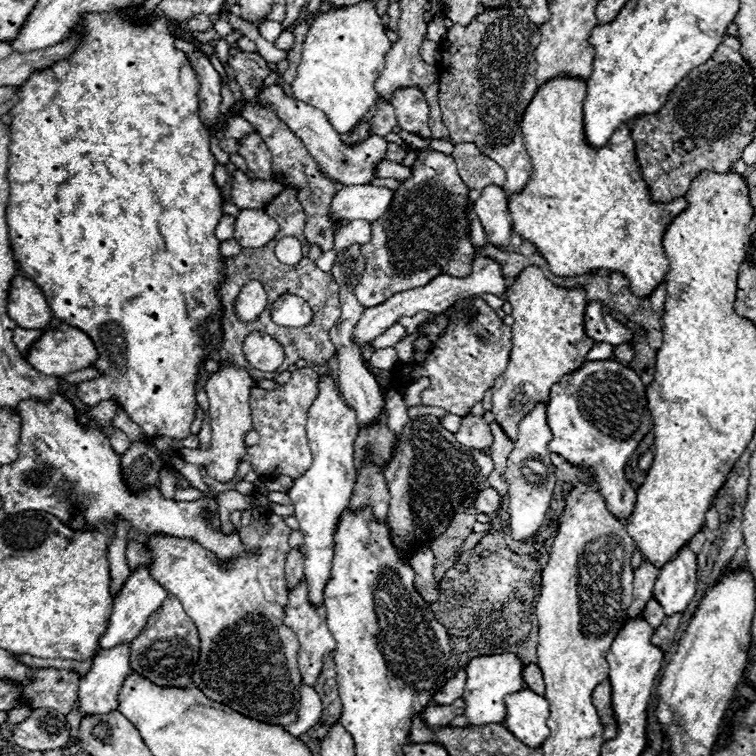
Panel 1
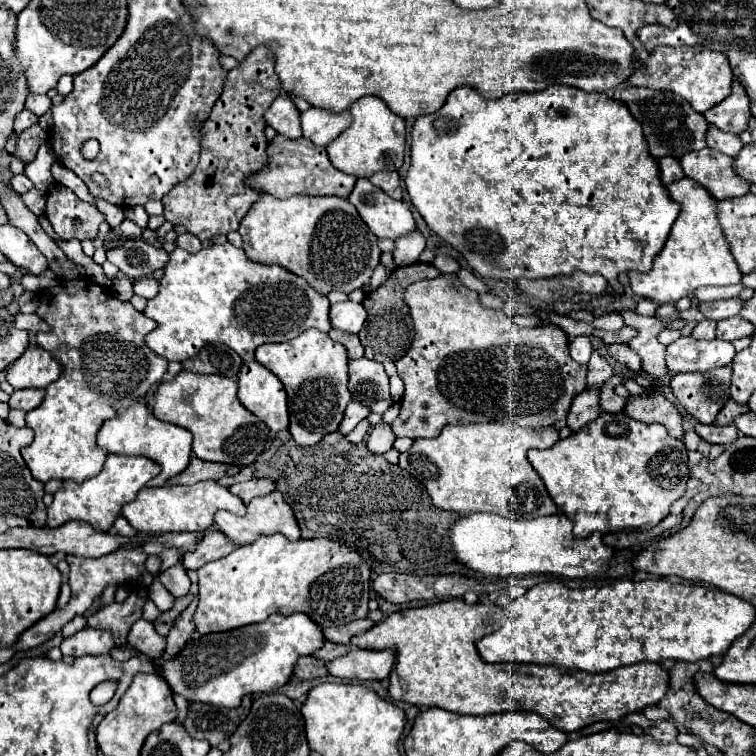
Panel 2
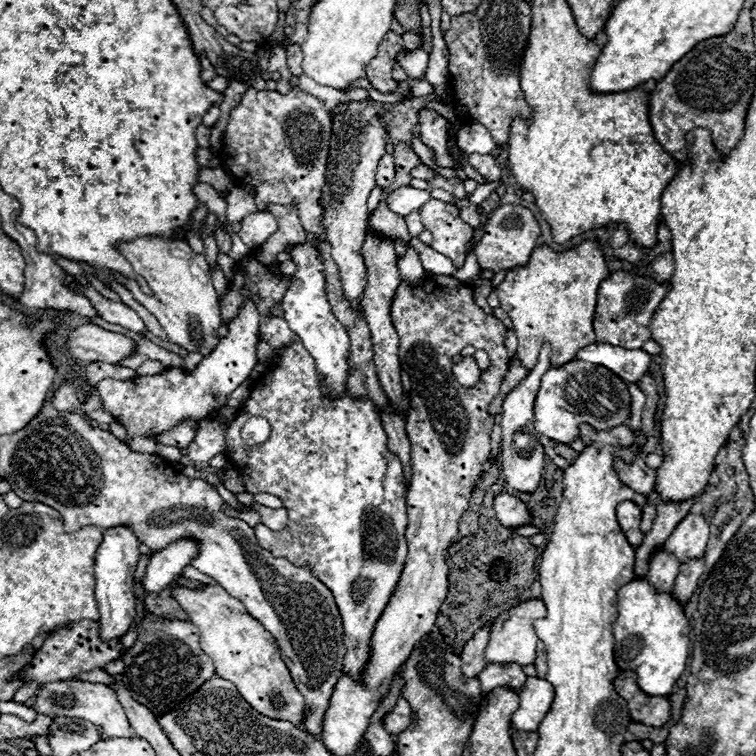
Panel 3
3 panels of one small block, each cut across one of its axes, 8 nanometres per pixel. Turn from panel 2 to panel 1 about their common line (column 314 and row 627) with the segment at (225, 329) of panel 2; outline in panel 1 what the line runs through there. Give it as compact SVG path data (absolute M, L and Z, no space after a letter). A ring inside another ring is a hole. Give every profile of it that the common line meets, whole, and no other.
M302 582L298 588L290 590L288 594L288 606L286 606L286 618L284 624L290 626L298 640L300 640L300 652L298 652L298 670L302 674L302 682L314 686L314 682L318 680L318 674L322 670L322 656L328 652L334 652L336 648L336 640L328 630L328 622L326 622L326 610L324 608L314 608L308 602L308 592L306 592L306 582Z

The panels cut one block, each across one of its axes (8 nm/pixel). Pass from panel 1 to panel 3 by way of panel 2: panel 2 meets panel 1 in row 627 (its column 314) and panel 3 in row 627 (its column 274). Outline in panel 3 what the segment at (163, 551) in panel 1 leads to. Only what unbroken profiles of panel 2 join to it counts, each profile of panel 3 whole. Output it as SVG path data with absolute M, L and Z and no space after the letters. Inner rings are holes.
M176 584L172 596L178 600L188 620L200 630L200 646L214 660L216 676L230 680L242 698L260 714L274 720L288 720L294 726L302 724L304 698L296 690L290 670L282 662L274 636L248 614L244 604L230 596L220 584L204 584L198 590Z

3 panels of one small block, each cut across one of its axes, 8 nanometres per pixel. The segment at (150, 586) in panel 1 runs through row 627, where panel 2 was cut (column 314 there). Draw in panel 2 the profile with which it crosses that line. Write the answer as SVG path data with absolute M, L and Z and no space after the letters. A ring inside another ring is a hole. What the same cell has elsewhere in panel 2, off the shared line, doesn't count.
M310 108L302 114L302 136L316 146L328 146L350 124L348 112L328 112L322 108Z

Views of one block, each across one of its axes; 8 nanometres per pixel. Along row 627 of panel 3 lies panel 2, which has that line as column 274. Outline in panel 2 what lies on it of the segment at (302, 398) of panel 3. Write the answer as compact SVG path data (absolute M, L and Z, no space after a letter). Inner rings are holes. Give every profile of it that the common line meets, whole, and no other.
M306 330L298 338L280 342L280 344L262 344L256 348L256 360L268 368L278 380L284 384L288 394L288 408L290 408L290 434L300 446L314 446L324 434L338 430L346 404L352 400L346 388L348 384L348 358L346 348L340 342L334 342L328 334L320 330Z

